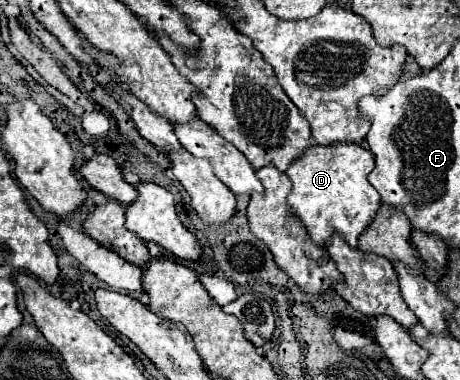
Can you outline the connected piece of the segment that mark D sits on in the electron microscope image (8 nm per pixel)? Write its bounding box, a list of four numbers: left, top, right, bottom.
[286,143,382,247]

